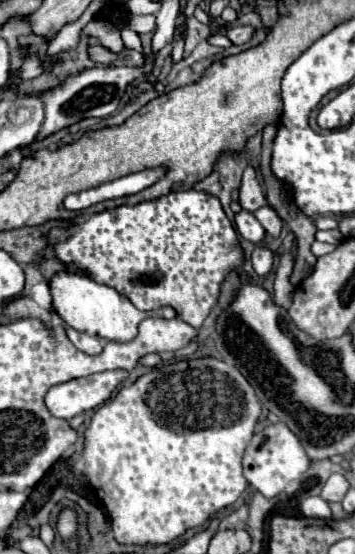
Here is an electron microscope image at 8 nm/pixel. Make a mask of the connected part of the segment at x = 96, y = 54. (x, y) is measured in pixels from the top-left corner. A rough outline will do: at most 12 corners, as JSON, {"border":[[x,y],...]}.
{"border":[[89,46],[93,62],[111,64],[115,54],[103,46]]}

